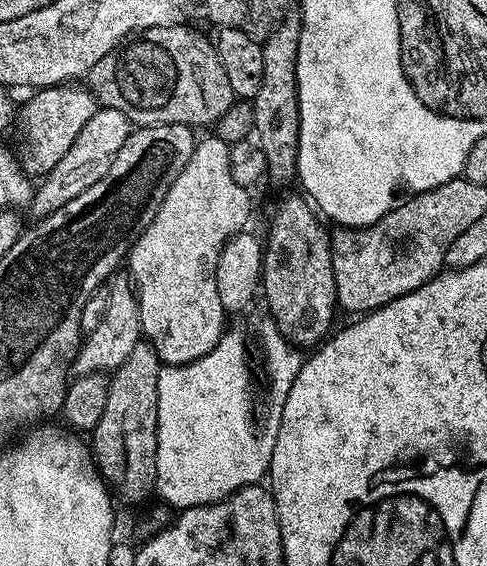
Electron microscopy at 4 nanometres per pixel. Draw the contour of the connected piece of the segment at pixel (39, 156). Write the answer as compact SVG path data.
M62 85L60 87L43 87L32 92L33 95L25 104L19 107L19 123L21 119L21 135L25 144L19 150L19 162L22 171L30 177L44 177L49 174L63 156L67 149L79 137L83 125L91 121L91 117L99 109L99 104L93 98L92 91L81 85Z

